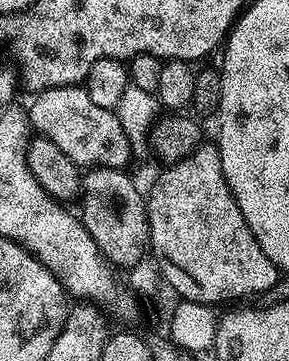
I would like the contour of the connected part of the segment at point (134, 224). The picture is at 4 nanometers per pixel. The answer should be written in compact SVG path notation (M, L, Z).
M96 166L81 175L80 219L92 236L96 248L111 267L131 268L148 254L150 225L146 215L146 198L126 175L127 171L112 166Z

